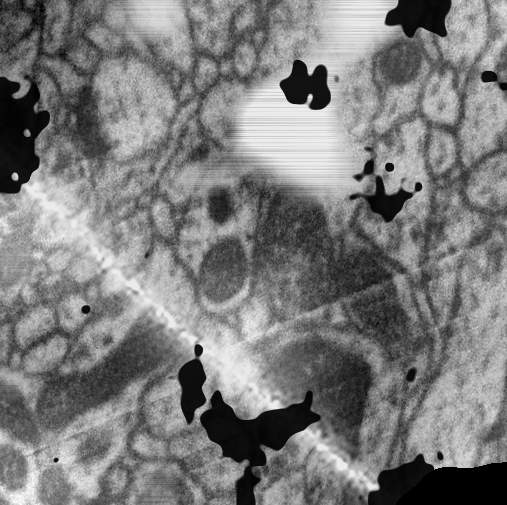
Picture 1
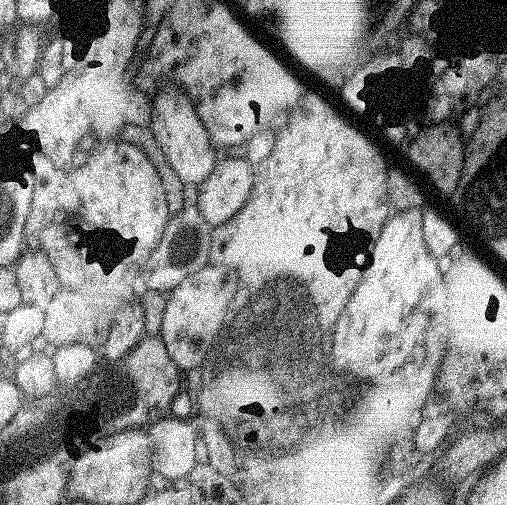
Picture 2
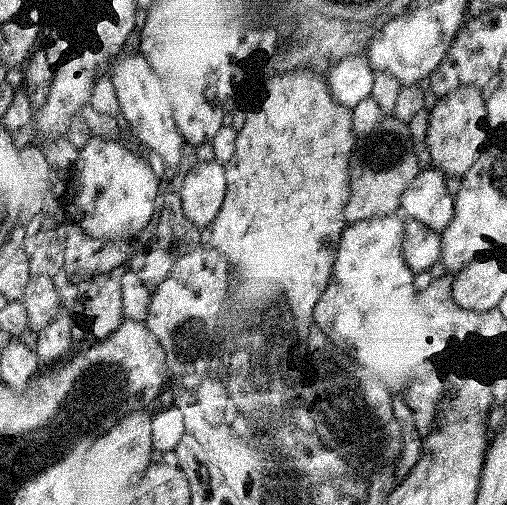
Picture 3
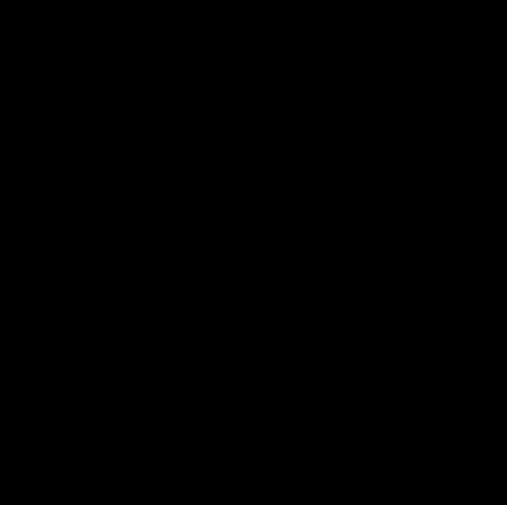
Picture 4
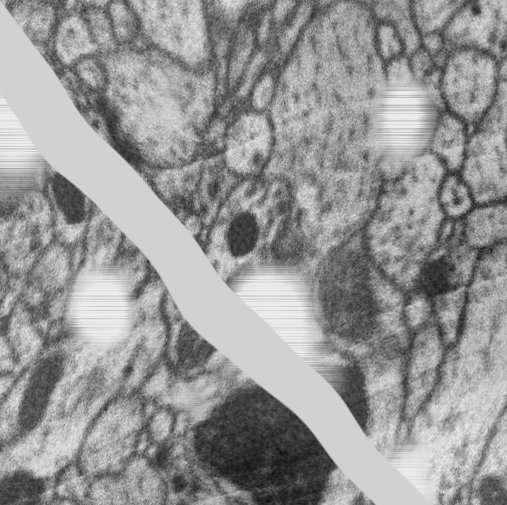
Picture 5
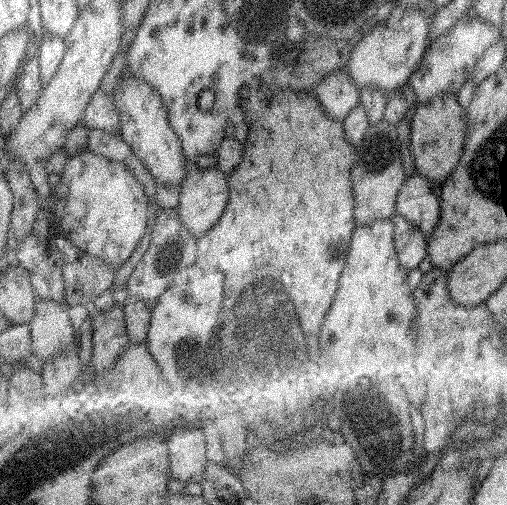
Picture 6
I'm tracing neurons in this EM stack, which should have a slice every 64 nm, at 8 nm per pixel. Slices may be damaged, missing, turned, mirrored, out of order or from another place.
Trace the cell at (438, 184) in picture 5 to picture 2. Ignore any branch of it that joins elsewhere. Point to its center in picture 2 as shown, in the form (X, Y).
(396, 329)

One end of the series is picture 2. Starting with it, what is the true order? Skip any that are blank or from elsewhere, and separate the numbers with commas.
2, 6, 3, 1, 5

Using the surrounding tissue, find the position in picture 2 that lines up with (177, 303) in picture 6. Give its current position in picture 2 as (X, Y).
(193, 292)

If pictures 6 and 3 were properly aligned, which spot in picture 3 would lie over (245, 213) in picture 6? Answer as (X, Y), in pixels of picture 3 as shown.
(241, 206)

